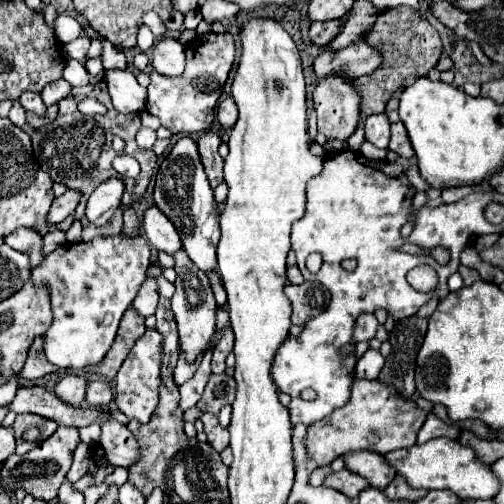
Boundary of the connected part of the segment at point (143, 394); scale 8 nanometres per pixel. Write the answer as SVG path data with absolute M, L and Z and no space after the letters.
M147 330L131 348L125 358L117 378L115 378L115 404L127 416L135 418L141 424L147 424L151 414L159 404L159 386L161 386L161 358L163 358L163 334L157 330Z

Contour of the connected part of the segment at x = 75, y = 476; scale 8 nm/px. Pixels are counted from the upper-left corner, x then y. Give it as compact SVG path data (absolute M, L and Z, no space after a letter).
M79 442L77 450L75 450L75 456L73 456L71 470L69 470L69 474L67 474L67 480L75 482L75 480L79 480L79 478L87 472L87 466L89 466L87 456L89 456L89 446L87 446L85 442Z

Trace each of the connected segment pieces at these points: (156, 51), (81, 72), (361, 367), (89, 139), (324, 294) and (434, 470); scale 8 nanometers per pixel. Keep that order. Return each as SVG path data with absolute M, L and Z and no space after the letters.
M161 38L151 52L151 66L155 72L177 78L185 68L185 48L175 38Z
M69 60L67 62L67 66L65 66L65 72L63 72L63 78L74 87L85 86L89 84L89 74L81 64L81 62L77 62L77 60Z
M367 350L361 358L359 358L359 362L357 362L357 366L355 366L355 376L357 378L371 378L371 380L375 380L377 378L377 372L381 372L381 368L383 368L383 356L381 356L381 352L379 350Z
M103 80L95 84L95 90L89 94L89 98L95 98L101 104L105 104L107 114L91 116L91 118L83 116L77 110L79 96L75 96L75 98L65 98L65 100L57 102L59 114L47 126L41 126L35 130L25 124L25 128L23 128L33 140L33 154L37 158L41 170L47 172L53 182L77 184L77 188L81 188L81 192L83 192L83 202L87 202L87 198L95 190L95 184L101 184L103 180L115 176L115 170L111 166L111 162L115 158L115 150L111 148L111 136L113 134L121 136L125 140L125 154L137 156L139 148L135 144L135 134L141 128L137 114L121 114L115 110L115 106L111 104L109 92L107 92L107 84Z
M303 282L299 286L285 286L285 296L293 306L291 322L305 324L329 306L329 290L319 282Z
M435 438L429 440L425 444L413 444L411 448L401 448L395 452L389 452L383 456L387 460L389 466L393 466L397 470L397 474L401 474L407 484L411 488L425 488L425 490L451 490L453 494L457 494L461 500L479 500L479 498L493 498L497 494L497 478L493 476L493 472L489 472L489 466L481 464L475 456L473 450L467 446L457 444L455 440L449 438Z

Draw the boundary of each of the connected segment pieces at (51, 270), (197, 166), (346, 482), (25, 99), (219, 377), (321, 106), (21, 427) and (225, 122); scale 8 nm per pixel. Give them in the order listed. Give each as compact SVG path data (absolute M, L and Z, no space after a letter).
M107 236L97 238L93 242L79 242L79 244L67 244L51 252L43 258L39 266L33 268L31 280L35 286L47 286L49 298L51 298L51 310L53 310L53 324L49 326L47 334L43 336L43 352L51 364L55 364L61 370L81 370L85 366L99 364L107 350L113 344L113 338L117 334L119 320L123 312L129 308L133 298L137 296L141 284L145 282L145 270L151 264L151 248L143 236L137 238L125 238L119 236Z
M183 136L175 142L171 152L165 156L155 178L155 206L173 222L177 228L183 248L189 258L205 272L211 272L215 264L215 248L221 238L219 228L219 204L215 202L213 188L207 180L205 168L199 158L197 144L191 136Z
M343 468L341 472L333 472L333 474L329 474L329 476L325 478L323 484L325 484L327 488L335 488L335 490L339 490L339 492L345 494L347 498L357 498L359 492L365 490L365 488L369 486L367 480L363 480L361 476L349 472L347 468Z
M25 92L25 94L21 96L21 106L23 106L25 110L37 112L37 116L39 116L39 114L45 114L45 110L47 110L47 106L45 106L45 102L43 102L43 98L41 98L39 92Z
M211 374L205 392L197 402L197 408L203 412L211 410L219 414L219 410L225 404L233 404L233 400L235 400L235 378L229 374Z
M329 76L317 82L313 92L317 110L317 128L327 138L345 142L357 128L359 98L353 86L341 76Z
M17 414L13 422L13 432L17 440L15 454L27 454L29 450L45 442L55 430L57 430L57 424L49 418L43 418L37 414Z
M227 96L219 108L217 108L217 120L223 128L231 128L237 122L237 106L233 104L233 98Z

